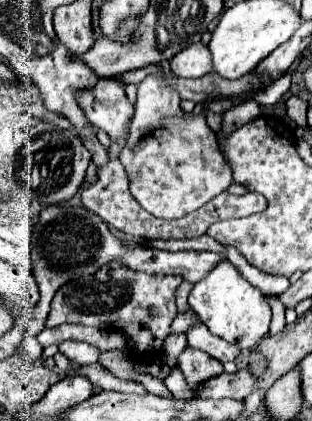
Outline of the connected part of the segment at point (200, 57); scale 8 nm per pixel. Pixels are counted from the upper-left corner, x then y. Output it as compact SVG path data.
M197 42L187 50L181 50L169 62L173 74L179 78L199 78L211 72L211 52L203 42Z

